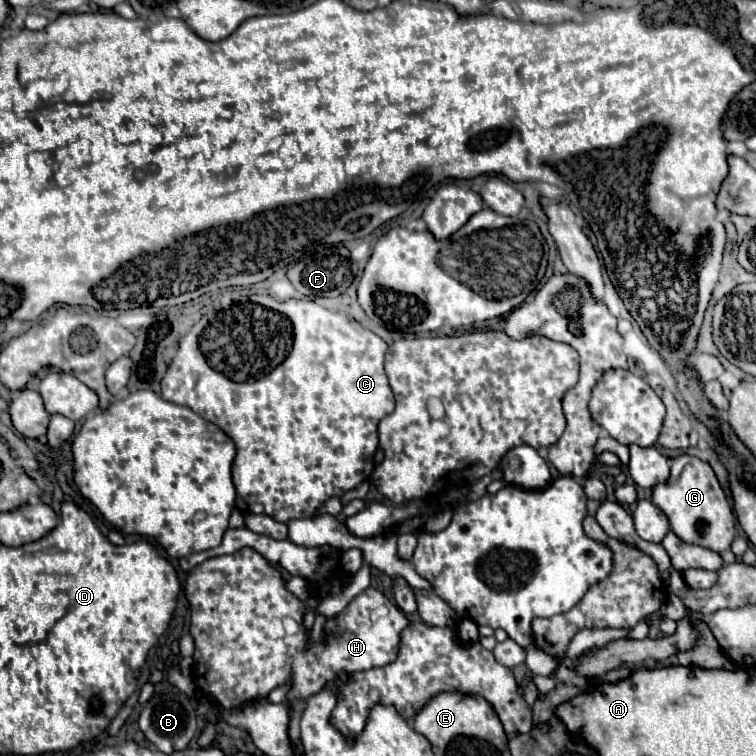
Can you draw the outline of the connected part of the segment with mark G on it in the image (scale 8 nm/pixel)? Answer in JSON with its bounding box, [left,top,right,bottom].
[652,453,736,553]

